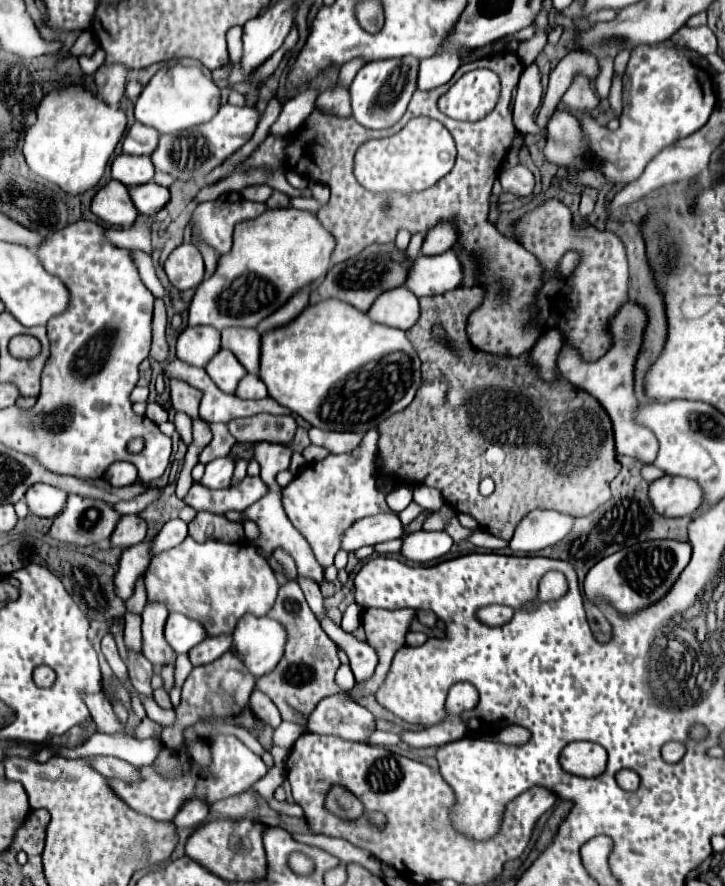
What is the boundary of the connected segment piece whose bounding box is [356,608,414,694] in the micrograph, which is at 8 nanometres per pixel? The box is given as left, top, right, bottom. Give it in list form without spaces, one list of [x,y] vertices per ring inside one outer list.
[[[380,608],[364,610],[362,624],[366,630],[368,644],[378,654],[378,666],[368,682],[356,686],[358,692],[374,694],[374,688],[378,688],[380,682],[384,682],[392,656],[396,654],[398,648],[404,646],[404,636],[408,632],[412,618],[414,610],[380,610]]]

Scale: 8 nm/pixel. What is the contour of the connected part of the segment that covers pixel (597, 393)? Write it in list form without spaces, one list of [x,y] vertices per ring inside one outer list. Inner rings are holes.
[[[626,302],[620,308],[620,312],[614,316],[610,326],[612,326],[610,332],[614,338],[614,346],[606,356],[602,356],[596,362],[584,362],[574,348],[564,346],[564,350],[560,350],[560,356],[558,356],[558,368],[560,368],[560,374],[568,382],[590,392],[606,408],[606,412],[612,420],[612,428],[614,428],[616,452],[624,454],[624,456],[632,456],[644,464],[652,464],[656,454],[658,454],[658,440],[654,438],[654,434],[650,430],[632,422],[634,406],[638,404],[638,400],[634,396],[634,386],[632,386],[632,372],[634,372],[634,362],[636,362],[638,350],[642,346],[642,334],[646,328],[646,314],[634,302]]]

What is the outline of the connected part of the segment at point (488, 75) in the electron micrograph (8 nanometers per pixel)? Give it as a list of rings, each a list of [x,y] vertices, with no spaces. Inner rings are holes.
[[[478,68],[466,72],[446,94],[442,100],[444,108],[452,108],[456,118],[484,118],[494,110],[500,98],[500,78],[488,68]]]

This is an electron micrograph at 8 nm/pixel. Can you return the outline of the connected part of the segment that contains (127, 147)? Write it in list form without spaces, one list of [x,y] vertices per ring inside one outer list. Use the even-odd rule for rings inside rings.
[[[134,122],[128,132],[126,132],[126,138],[122,142],[124,146],[124,152],[126,154],[146,154],[150,156],[152,150],[158,146],[158,132],[150,126],[144,126],[140,122]]]

